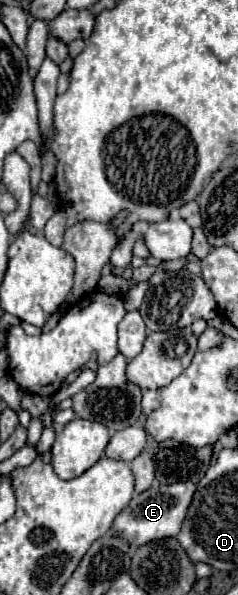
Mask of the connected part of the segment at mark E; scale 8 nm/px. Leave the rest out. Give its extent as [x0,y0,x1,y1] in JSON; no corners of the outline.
[113,480,195,546]

